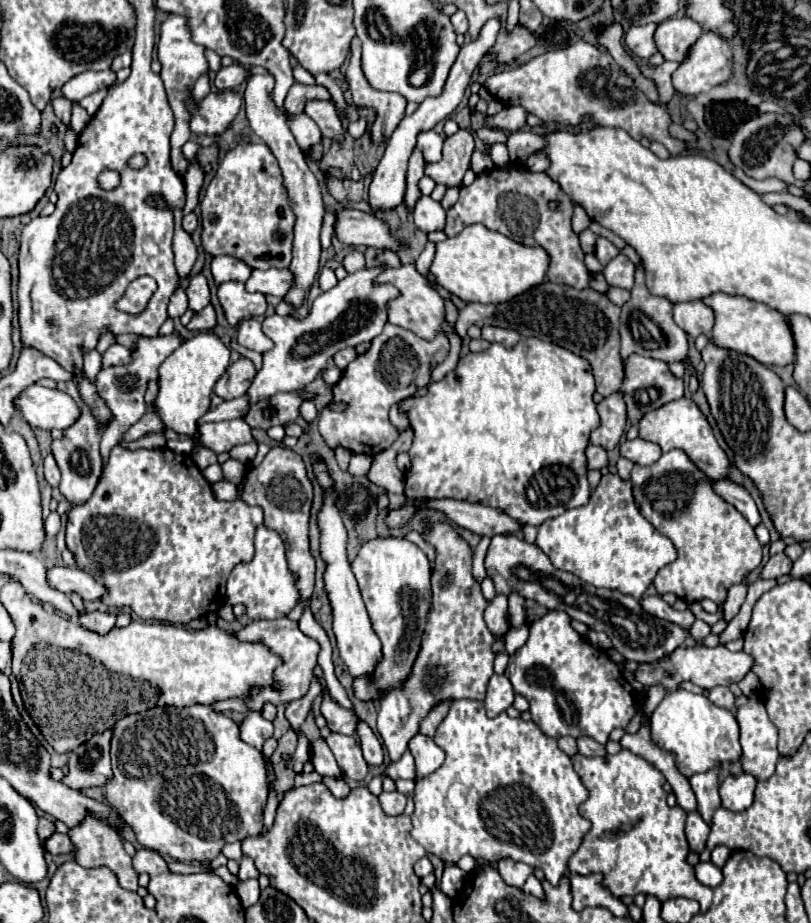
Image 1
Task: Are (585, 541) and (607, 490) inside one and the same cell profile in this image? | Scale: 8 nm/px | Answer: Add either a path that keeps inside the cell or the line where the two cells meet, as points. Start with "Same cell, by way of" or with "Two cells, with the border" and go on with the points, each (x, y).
Same cell, by way of (597, 517)

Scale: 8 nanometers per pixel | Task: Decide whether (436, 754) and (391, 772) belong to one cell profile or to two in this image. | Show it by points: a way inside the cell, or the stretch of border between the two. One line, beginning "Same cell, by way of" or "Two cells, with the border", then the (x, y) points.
Two cells, with the border (409, 749), (415, 760), (415, 780)

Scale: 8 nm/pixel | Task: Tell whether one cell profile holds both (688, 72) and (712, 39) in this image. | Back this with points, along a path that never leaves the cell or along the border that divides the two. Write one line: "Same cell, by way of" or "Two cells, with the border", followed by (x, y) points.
Same cell, by way of (704, 65)

